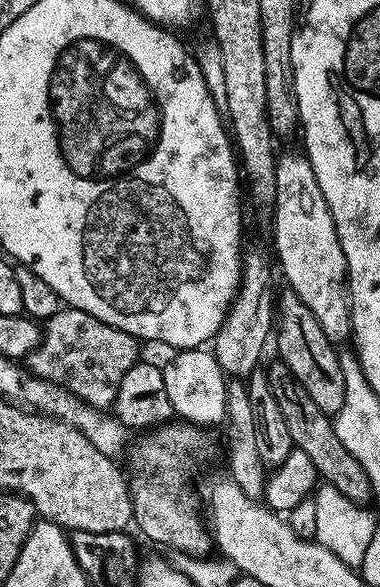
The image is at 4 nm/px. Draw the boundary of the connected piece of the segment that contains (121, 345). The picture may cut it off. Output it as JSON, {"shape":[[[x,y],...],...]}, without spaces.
{"shape":[[[63,308],[56,316],[45,319],[42,338],[38,347],[27,354],[24,366],[29,373],[48,380],[97,410],[113,407],[120,382],[128,370],[140,361],[138,354],[139,339],[133,338],[104,320],[96,320],[83,310]]]}

